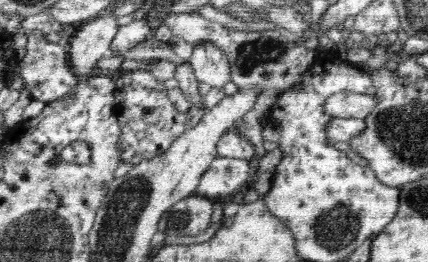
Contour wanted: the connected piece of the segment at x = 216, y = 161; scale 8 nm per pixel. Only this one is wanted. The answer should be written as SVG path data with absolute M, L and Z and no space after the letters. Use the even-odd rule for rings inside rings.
M216 156L199 179L196 194L218 198L246 189L252 177L254 161Z

